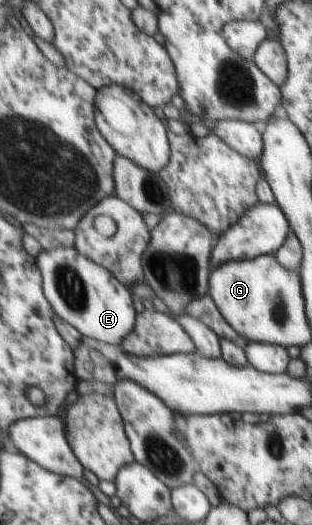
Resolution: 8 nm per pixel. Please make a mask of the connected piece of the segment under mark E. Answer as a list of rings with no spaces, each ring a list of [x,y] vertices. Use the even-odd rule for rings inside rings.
[[[75,245],[43,250],[38,259],[45,279],[45,292],[54,310],[82,335],[120,345],[134,332],[139,315],[135,295],[110,269],[82,255]]]

